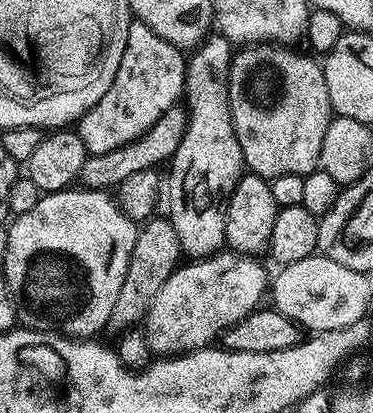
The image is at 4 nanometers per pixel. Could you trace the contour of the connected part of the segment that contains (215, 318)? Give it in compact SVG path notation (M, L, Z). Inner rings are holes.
M221 250L176 267L148 307L146 335L153 353L175 356L209 347L225 328L261 307L260 299L270 288L270 272L260 262L254 256Z

